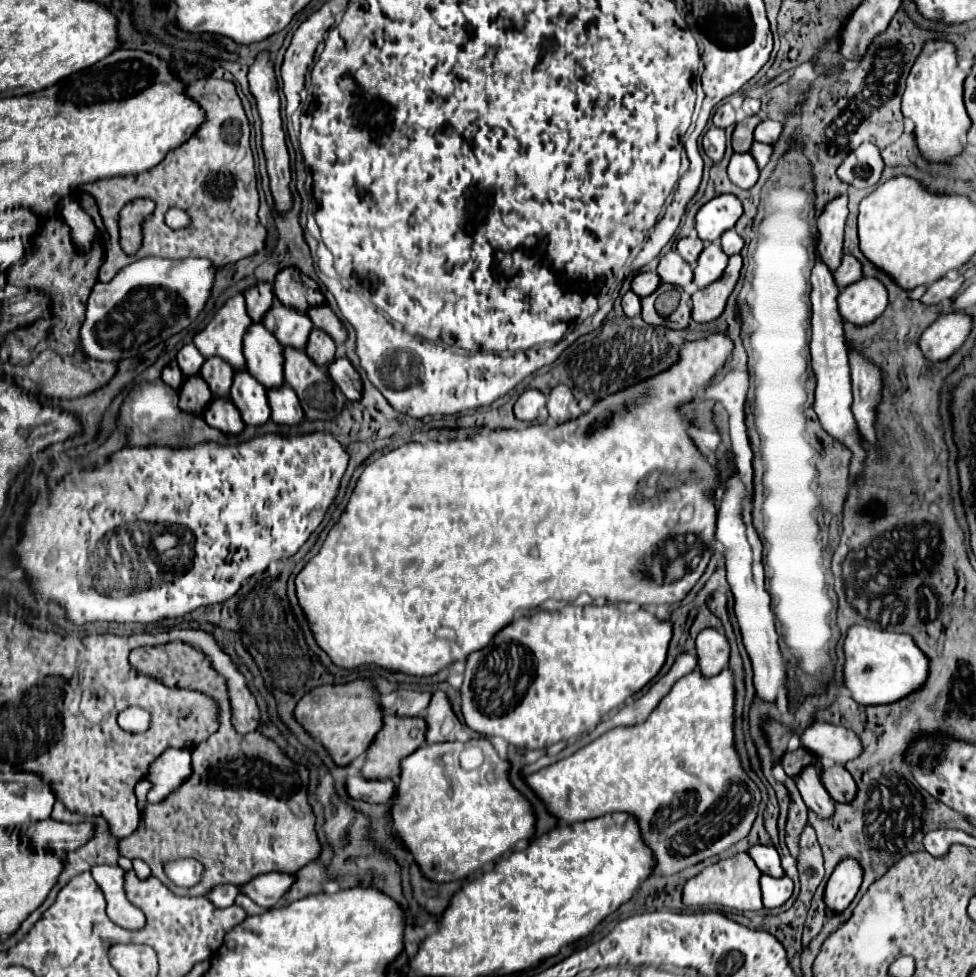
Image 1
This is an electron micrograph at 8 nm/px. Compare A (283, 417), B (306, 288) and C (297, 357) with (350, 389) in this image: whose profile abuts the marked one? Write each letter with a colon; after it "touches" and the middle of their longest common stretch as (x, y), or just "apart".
A: apart
B: apart
C: touches (330, 376)

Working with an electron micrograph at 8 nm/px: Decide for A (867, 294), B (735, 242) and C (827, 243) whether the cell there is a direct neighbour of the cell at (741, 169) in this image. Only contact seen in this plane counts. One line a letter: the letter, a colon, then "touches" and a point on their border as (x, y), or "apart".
A: apart
B: apart
C: apart

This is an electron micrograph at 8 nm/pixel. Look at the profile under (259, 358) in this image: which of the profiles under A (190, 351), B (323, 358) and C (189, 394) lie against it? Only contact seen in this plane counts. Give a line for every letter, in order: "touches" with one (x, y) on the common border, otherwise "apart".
A: apart
B: apart
C: apart

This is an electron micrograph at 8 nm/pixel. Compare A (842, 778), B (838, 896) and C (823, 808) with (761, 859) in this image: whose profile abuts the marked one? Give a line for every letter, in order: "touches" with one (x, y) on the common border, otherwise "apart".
A: apart
B: apart
C: apart

